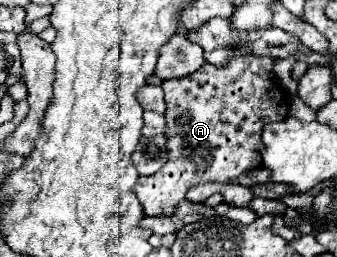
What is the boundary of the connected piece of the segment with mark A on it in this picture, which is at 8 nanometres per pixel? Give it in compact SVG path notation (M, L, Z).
M238 54L226 66L216 68L212 64L204 64L190 76L164 80L164 98L166 98L166 136L170 160L164 170L158 170L152 176L140 176L134 186L134 192L146 212L146 216L170 216L180 200L186 200L186 192L204 182L230 182L240 174L254 170L262 164L262 128L268 122L282 122L288 114L288 102L284 92L274 84L272 66L276 60L272 56L254 56L254 54Z

